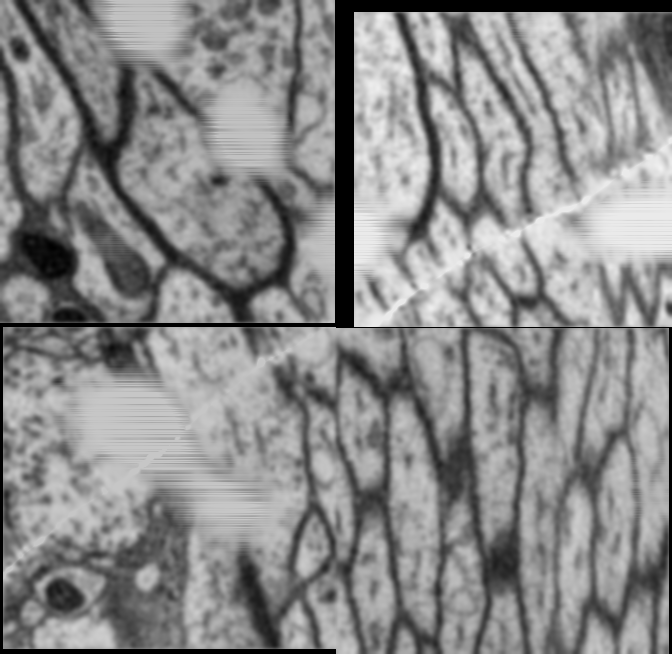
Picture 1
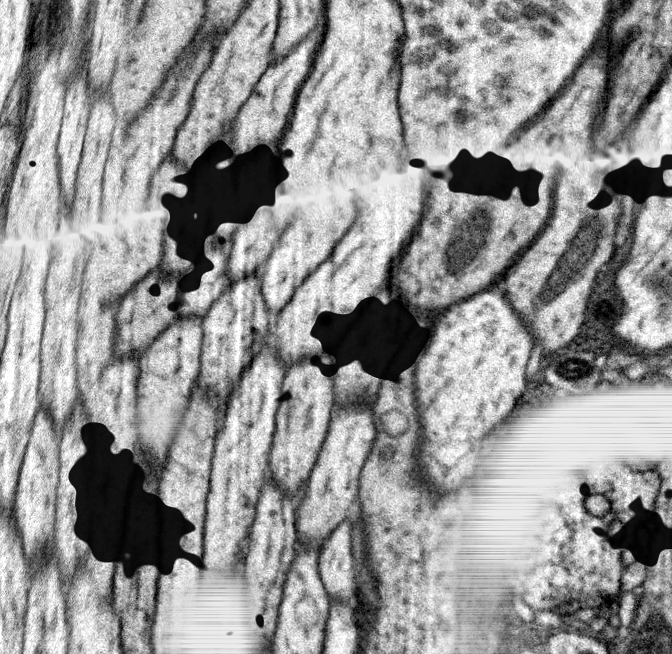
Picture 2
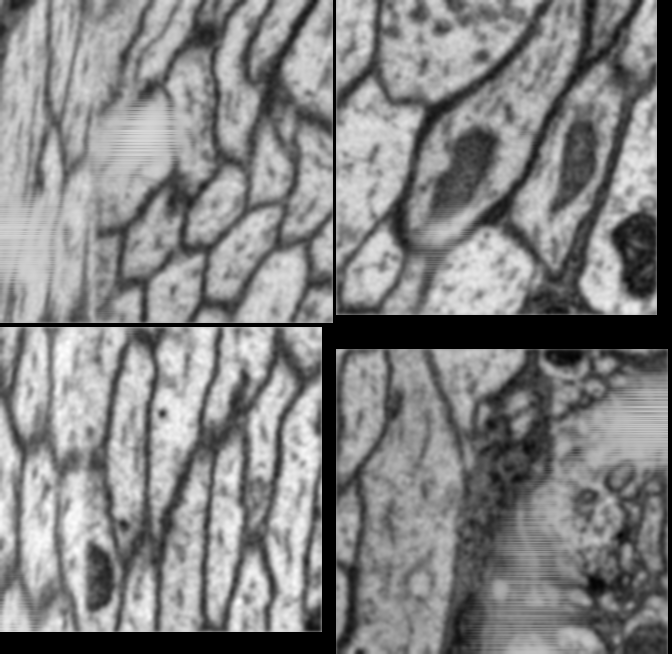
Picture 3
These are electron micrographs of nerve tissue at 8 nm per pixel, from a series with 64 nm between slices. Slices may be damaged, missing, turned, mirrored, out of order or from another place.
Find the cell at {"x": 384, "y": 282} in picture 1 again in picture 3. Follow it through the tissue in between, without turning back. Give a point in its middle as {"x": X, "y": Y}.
{"x": 319, "y": 173}

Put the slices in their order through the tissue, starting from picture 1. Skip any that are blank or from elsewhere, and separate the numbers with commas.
1, 2, 3

